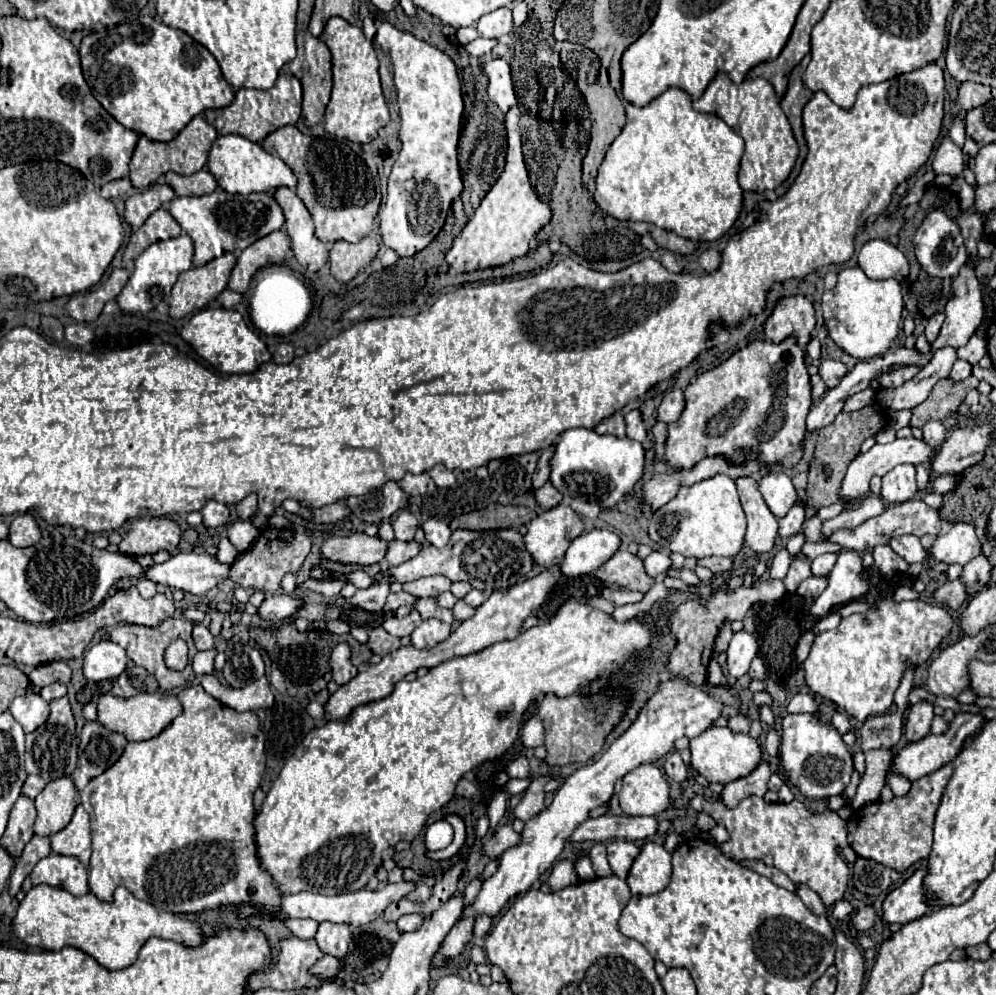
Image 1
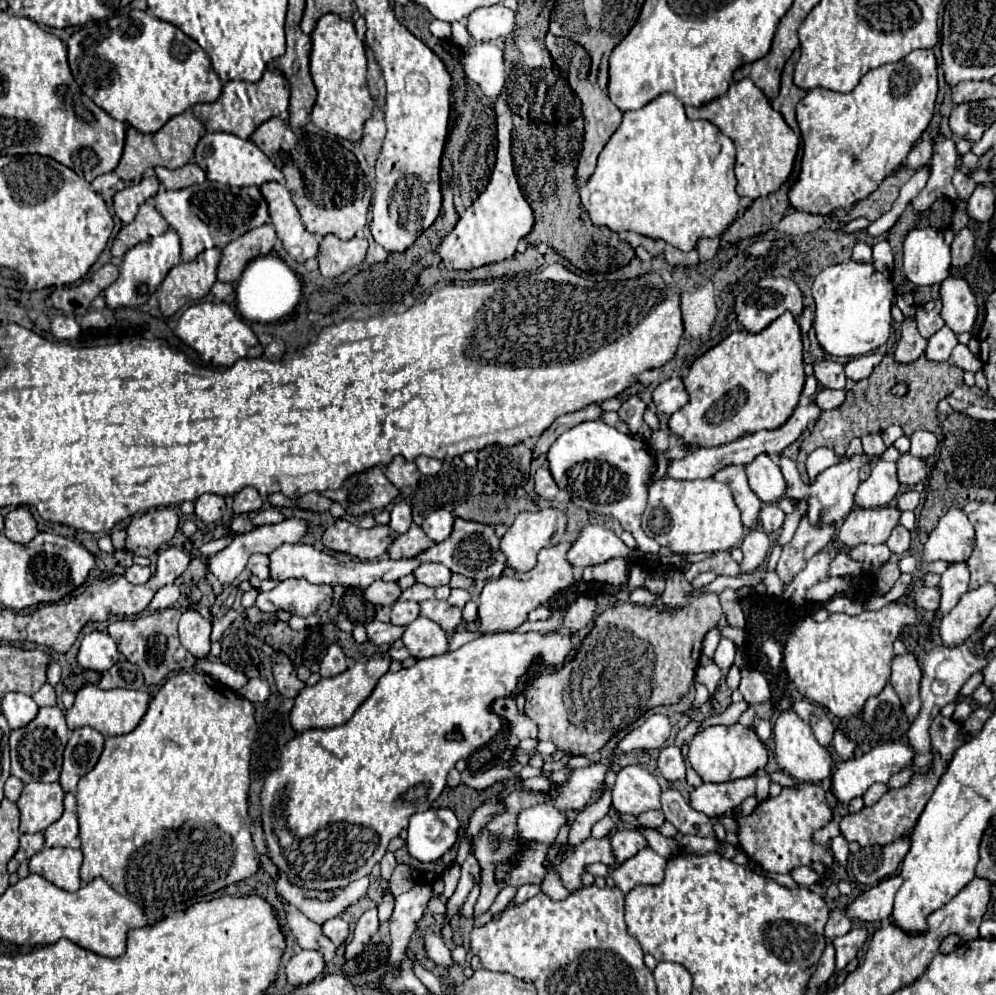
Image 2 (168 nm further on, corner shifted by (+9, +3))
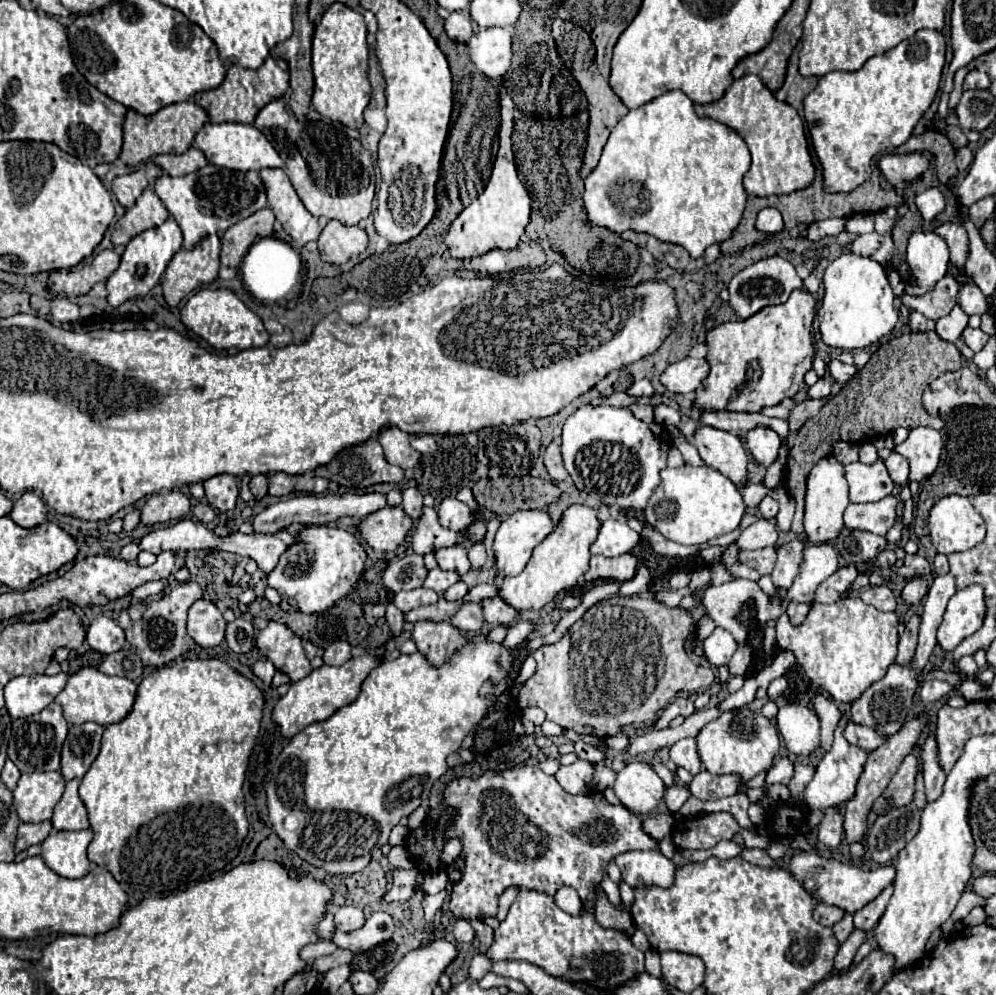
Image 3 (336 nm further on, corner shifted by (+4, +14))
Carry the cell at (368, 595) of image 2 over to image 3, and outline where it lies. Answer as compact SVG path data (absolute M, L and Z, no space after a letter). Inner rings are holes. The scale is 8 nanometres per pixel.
M408 554L408 556L392 562L386 568L382 580L384 580L386 588L390 588L392 592L400 592L400 590L422 588L426 574L428 574L428 570L424 568L424 558L420 554Z

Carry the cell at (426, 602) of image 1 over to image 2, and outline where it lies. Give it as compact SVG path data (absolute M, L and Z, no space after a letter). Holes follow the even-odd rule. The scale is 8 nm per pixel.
M437 599L423 601L421 603L421 615L439 623L443 627L443 631L447 631L447 633L453 633L463 623L459 607L453 607L447 601L437 601Z

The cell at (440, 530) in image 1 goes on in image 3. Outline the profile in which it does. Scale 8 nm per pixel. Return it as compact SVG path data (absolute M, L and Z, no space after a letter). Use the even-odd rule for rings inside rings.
M446 498L438 508L438 516L440 516L440 522L444 528L456 530L456 532L466 530L470 526L470 522L474 520L472 510L456 498Z

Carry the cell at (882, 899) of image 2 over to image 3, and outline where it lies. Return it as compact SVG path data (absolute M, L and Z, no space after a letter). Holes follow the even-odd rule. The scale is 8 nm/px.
M804 850L794 852L788 858L786 870L802 884L802 888L806 892L810 892L814 896L816 902L838 906L850 914L858 912L862 906L866 906L870 900L874 900L888 884L894 882L894 876L896 876L896 870L892 866L880 866L878 870L862 870L858 866L842 864L838 860L824 858L816 852L804 852Z

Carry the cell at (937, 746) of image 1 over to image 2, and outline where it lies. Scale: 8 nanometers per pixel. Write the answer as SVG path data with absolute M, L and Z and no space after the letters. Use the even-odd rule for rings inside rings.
M903 741L881 743L859 759L849 759L849 761L839 763L837 771L833 773L833 789L831 791L837 797L837 801L849 803L853 797L861 797L875 781L887 783L891 779L891 775L895 775L903 769L913 769L913 761L915 761L915 751L909 743L903 743Z

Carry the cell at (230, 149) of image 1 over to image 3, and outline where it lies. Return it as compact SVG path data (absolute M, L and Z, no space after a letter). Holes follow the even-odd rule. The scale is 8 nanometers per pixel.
M204 124L202 130L194 138L194 146L200 148L210 164L224 166L230 170L262 170L262 168L282 168L274 146L266 140L266 136L254 128L252 124Z

